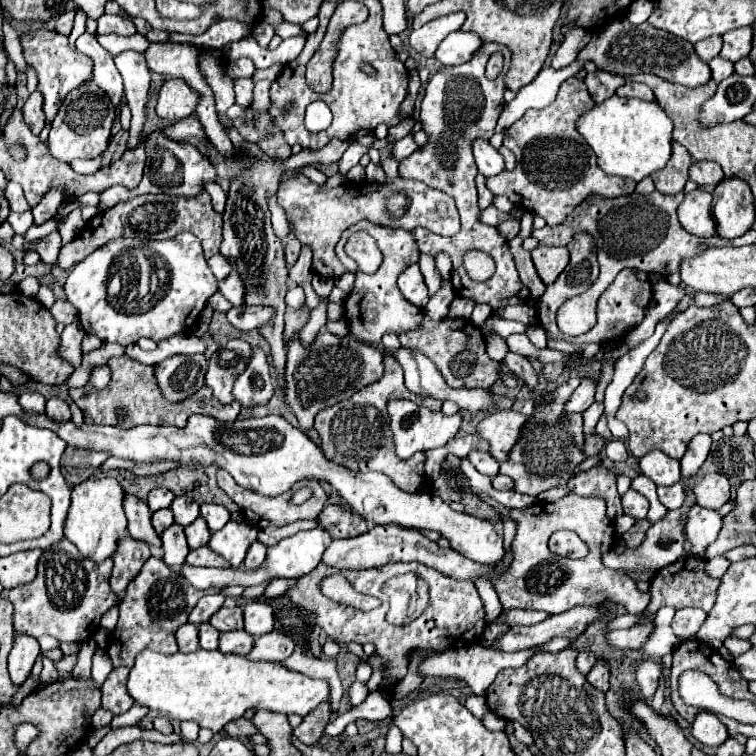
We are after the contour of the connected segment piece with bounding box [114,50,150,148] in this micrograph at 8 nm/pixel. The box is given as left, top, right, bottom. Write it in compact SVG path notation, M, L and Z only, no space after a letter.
M126 50L114 56L116 68L124 78L124 96L128 100L128 106L132 110L132 124L130 124L130 138L128 148L134 148L140 142L142 126L144 126L144 106L146 106L146 94L150 86L150 70L146 66L144 54Z

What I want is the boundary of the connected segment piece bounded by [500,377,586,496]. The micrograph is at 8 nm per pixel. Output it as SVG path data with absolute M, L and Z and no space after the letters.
M571 377L568 382L556 388L554 402L550 406L542 408L540 404L536 404L536 412L524 426L518 444L510 452L510 458L504 464L500 464L500 474L508 474L514 480L516 492L538 496L540 492L558 486L562 478L570 478L574 474L574 468L586 458L582 454L582 444L584 444L582 414L570 414L570 416L562 414L562 406L568 400L568 394L572 394L580 382L581 378Z

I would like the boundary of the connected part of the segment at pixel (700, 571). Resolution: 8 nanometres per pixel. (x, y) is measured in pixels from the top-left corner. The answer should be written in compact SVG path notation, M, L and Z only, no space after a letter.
M686 556L686 558L680 558L672 566L666 566L662 570L658 570L656 576L650 580L650 588L648 588L650 604L642 612L642 618L640 618L638 624L654 620L656 618L656 612L662 606L672 606L676 610L678 608L684 608L684 606L696 606L696 608L702 608L702 610L710 610L714 606L714 602L716 602L716 590L720 588L720 578L708 576L706 570L704 570L704 564L706 564L704 558Z

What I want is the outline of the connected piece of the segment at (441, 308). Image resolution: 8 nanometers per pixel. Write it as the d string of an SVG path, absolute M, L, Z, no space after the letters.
M446 280L446 282L442 282L442 290L436 292L430 298L430 302L426 304L426 308L424 308L426 316L430 316L432 320L444 320L444 318L448 318L448 306L450 306L452 298L454 298L454 290L452 290L450 280Z

